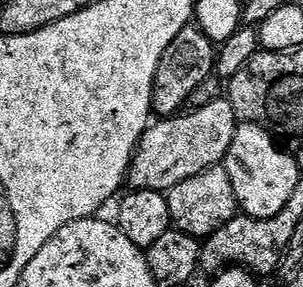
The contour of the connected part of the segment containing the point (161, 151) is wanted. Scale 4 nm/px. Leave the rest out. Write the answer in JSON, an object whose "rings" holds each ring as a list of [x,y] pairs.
{"rings":[[[224,96],[201,110],[188,110],[153,121],[132,153],[127,185],[132,190],[167,192],[182,184],[182,180],[190,180],[190,176],[198,176],[198,172],[206,172],[206,168],[221,165],[230,148],[230,140],[234,140],[237,125],[234,108]]]}

